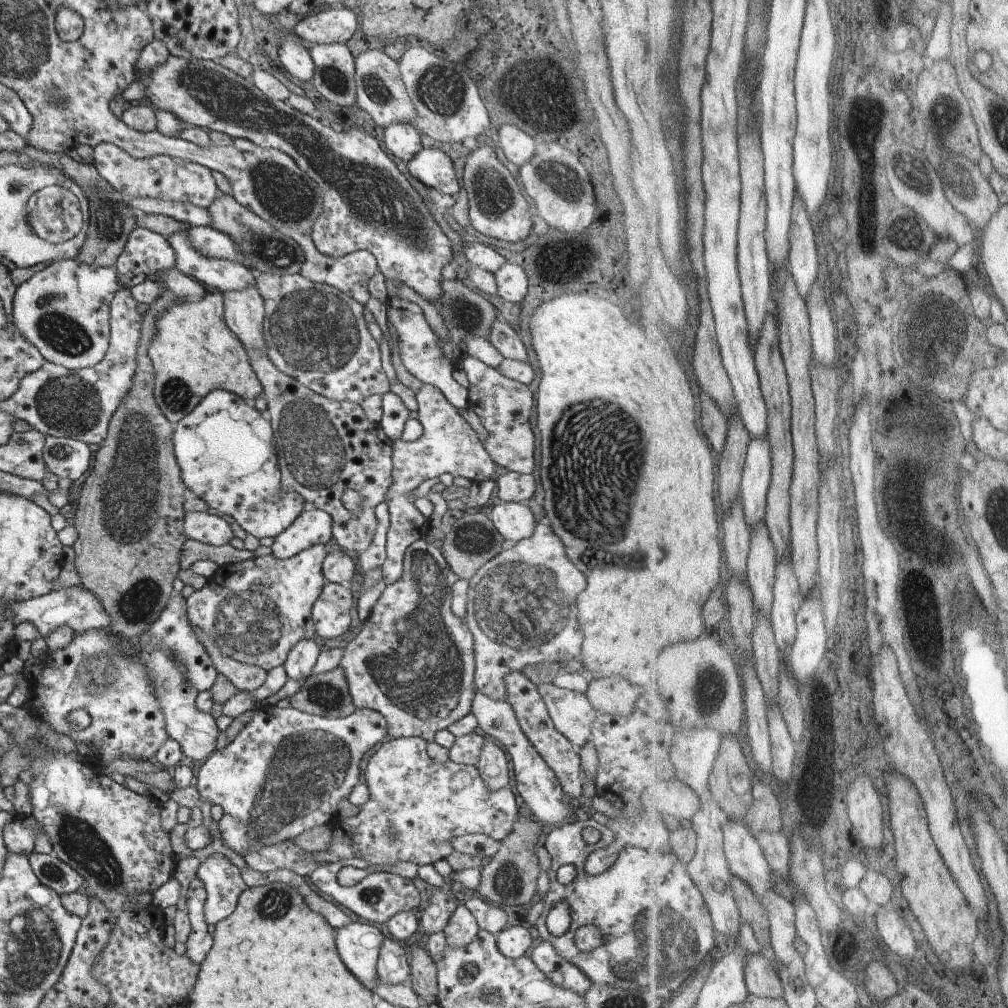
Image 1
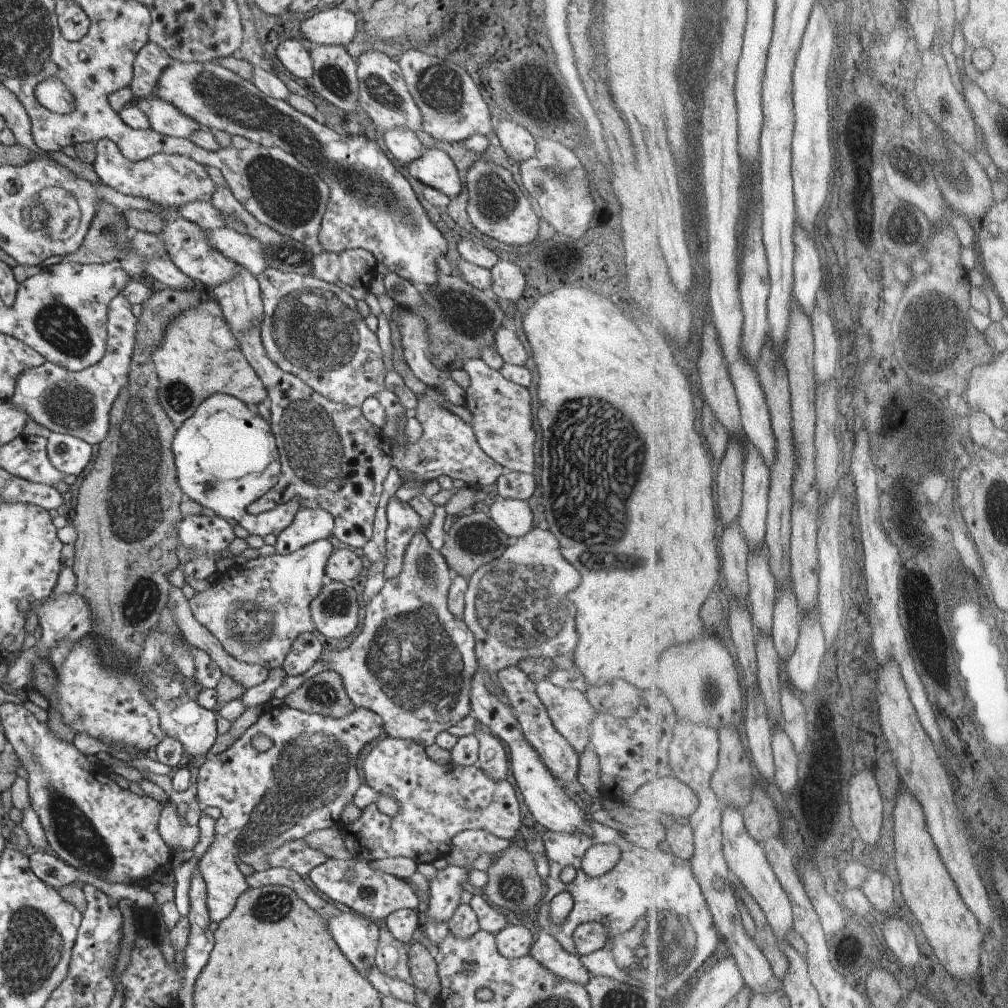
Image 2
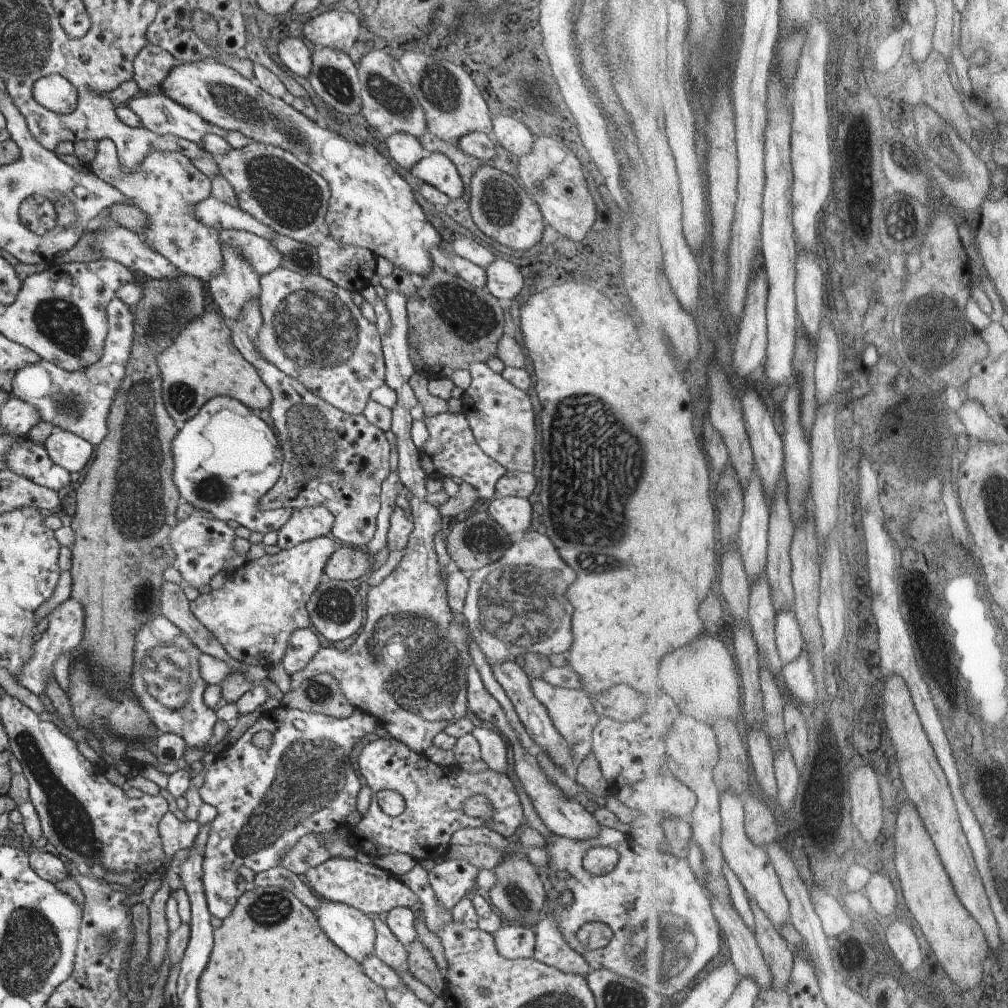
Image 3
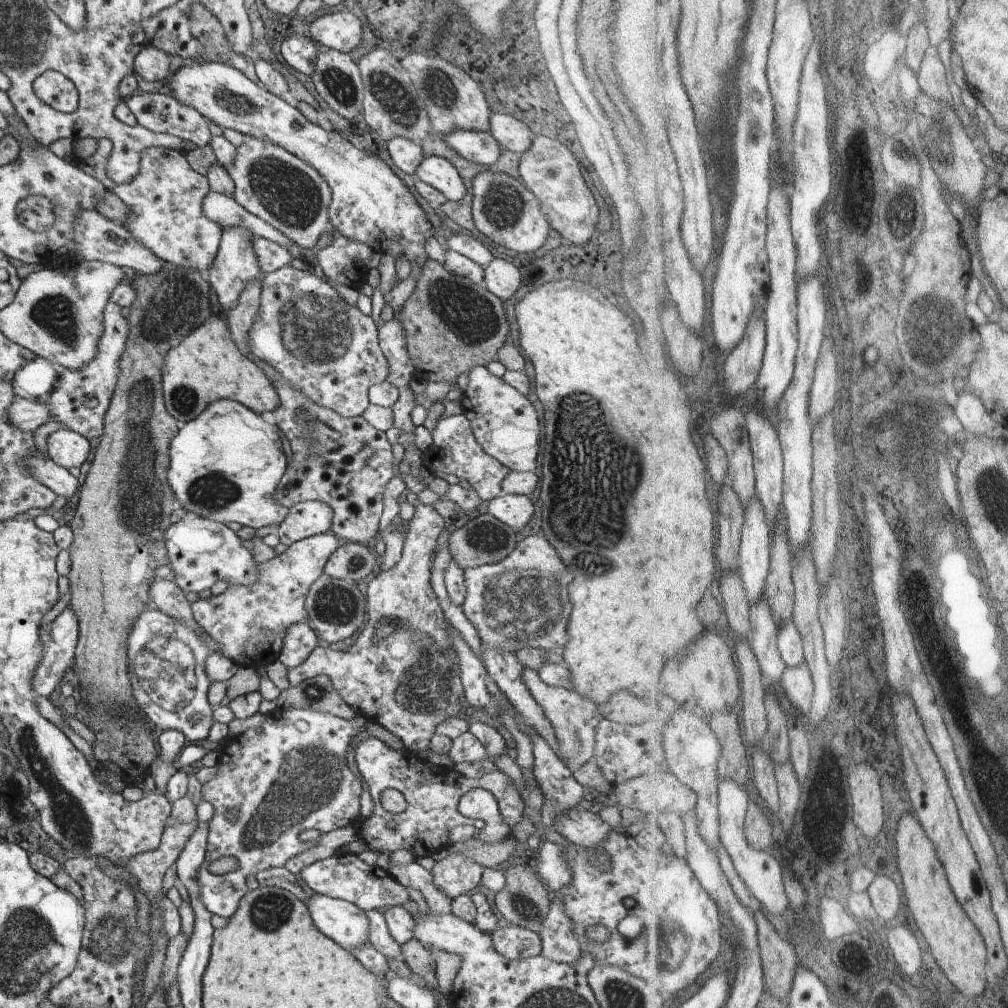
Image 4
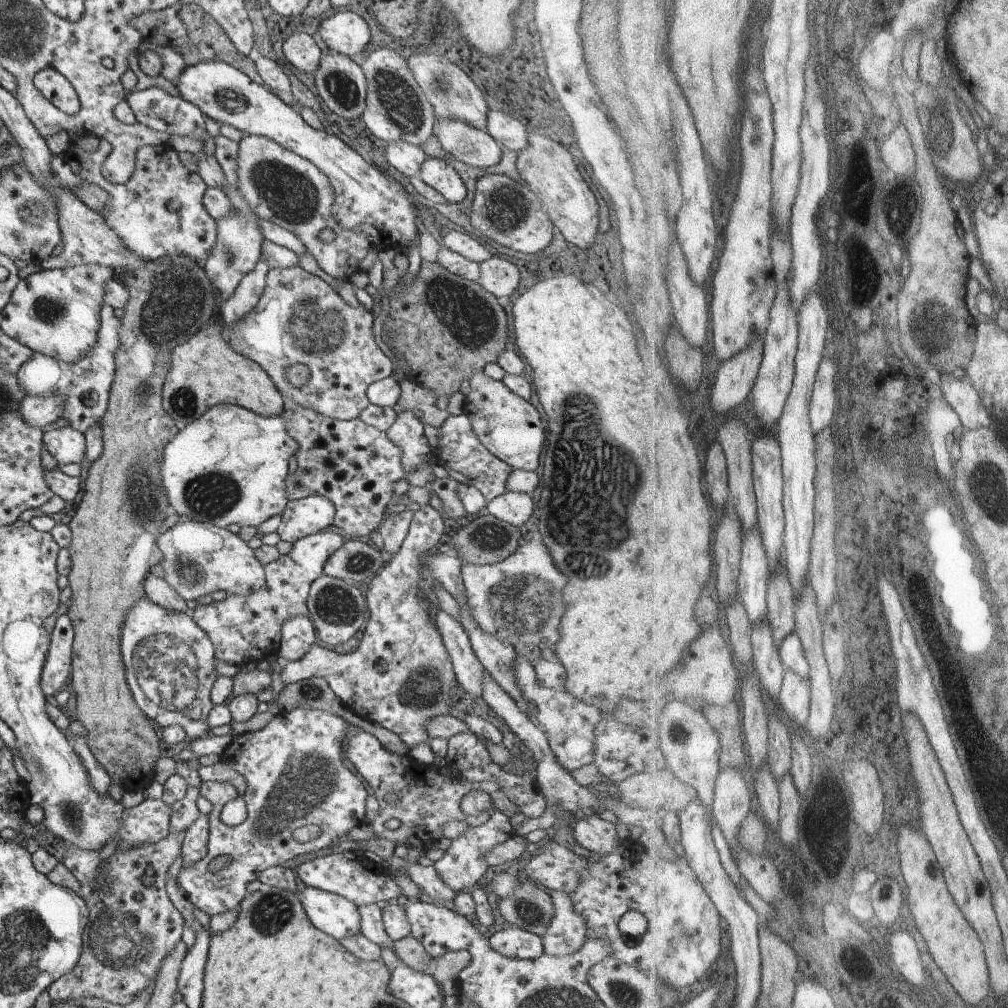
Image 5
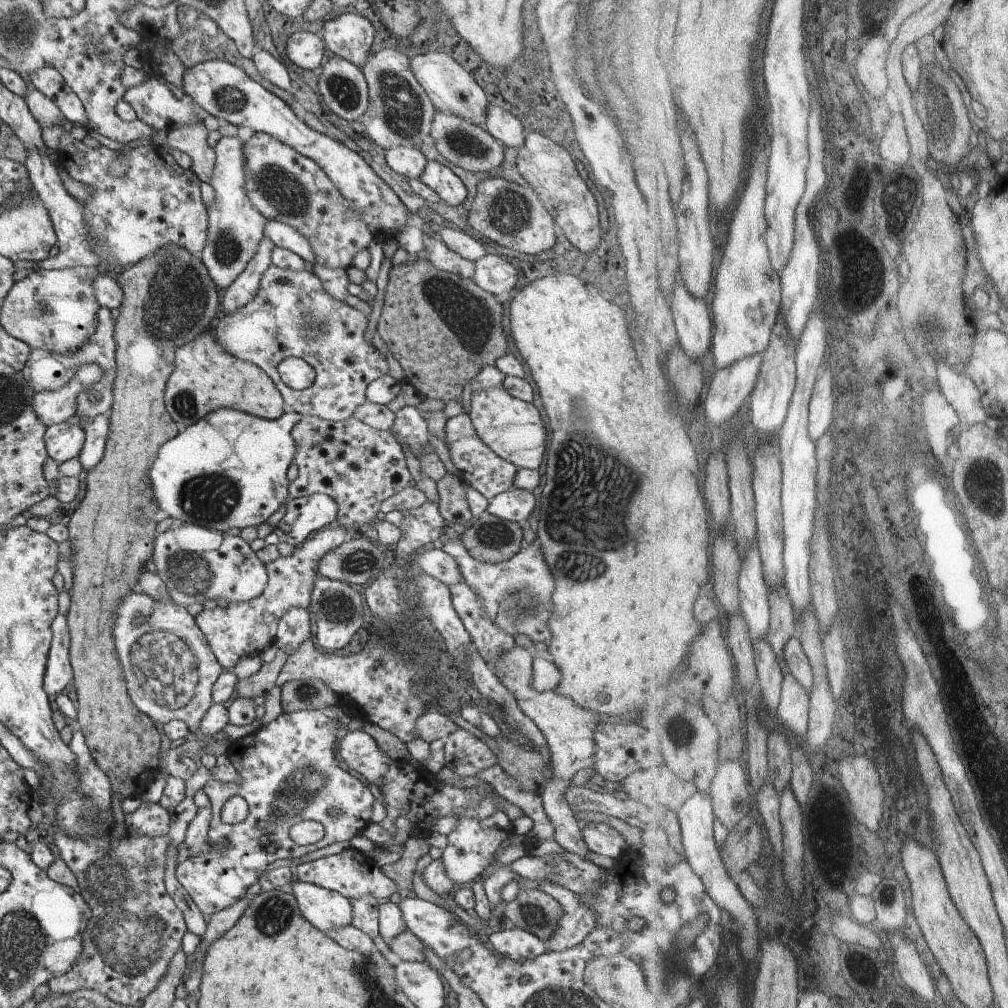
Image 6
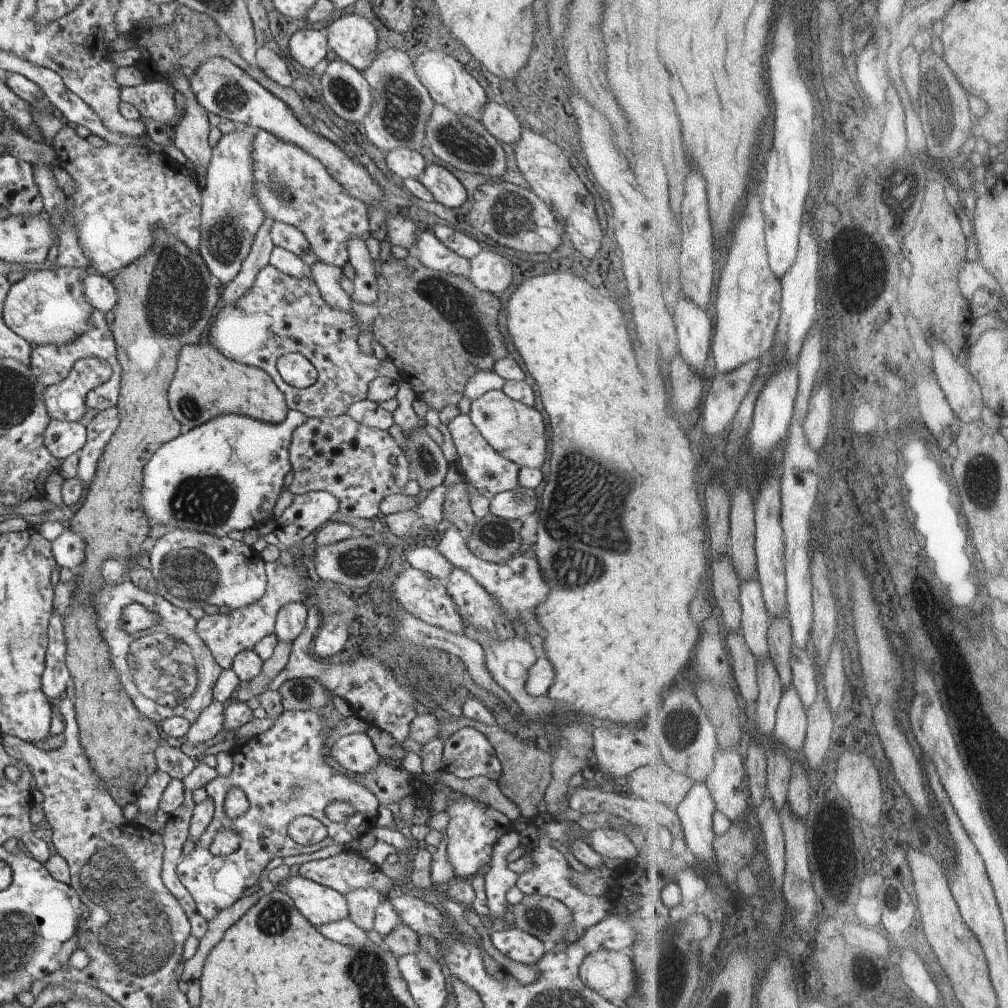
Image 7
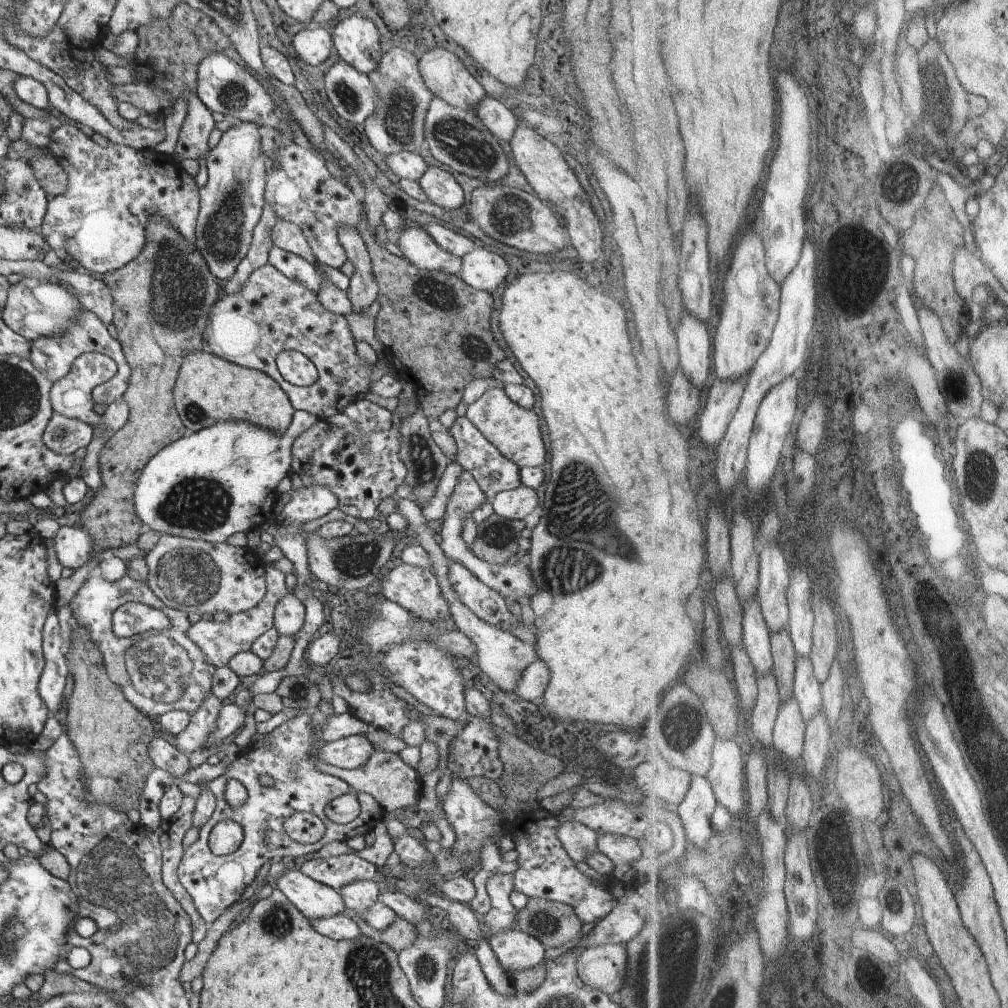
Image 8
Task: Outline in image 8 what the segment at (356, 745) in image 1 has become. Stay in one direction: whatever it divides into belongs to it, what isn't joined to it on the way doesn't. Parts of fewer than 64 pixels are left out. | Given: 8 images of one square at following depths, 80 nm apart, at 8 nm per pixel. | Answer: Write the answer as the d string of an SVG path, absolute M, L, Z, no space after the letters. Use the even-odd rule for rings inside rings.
M307 710L296 713L269 734L265 745L256 748L248 746L240 752L236 760L232 761L224 774L208 782L207 787L217 800L216 810L210 820L201 826L196 842L184 850L177 868L182 886L190 893L196 910L207 923L213 923L225 909L242 897L245 888L254 882L256 872L264 860L291 856L299 857L300 862L306 854L320 850L333 840L347 841L356 834L369 833L383 820L384 810L371 794L358 793L342 779L316 768L311 759L316 756L315 750L319 739L312 719L314 720ZM262 776L270 776L274 784L264 786L260 783ZM232 778L239 780L247 790L248 797L241 808L231 808L224 799L226 782ZM352 792L356 792L361 806L360 814L346 824L328 820L324 812L328 802L338 798L339 795ZM294 813L312 813L320 818L326 827L324 836L313 845L293 841L284 830L283 822ZM224 821L234 821L243 828L243 841L240 848L233 853L226 856L215 855L209 849L209 834L213 826Z

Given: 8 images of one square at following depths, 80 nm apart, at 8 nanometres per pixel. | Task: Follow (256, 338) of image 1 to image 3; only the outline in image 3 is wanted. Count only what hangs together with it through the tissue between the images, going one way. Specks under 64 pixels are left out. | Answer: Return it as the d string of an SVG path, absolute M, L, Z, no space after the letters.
M232 247L221 248L223 271L206 283L209 299L218 304L224 318L236 322L245 305L258 300L260 275L241 254Z

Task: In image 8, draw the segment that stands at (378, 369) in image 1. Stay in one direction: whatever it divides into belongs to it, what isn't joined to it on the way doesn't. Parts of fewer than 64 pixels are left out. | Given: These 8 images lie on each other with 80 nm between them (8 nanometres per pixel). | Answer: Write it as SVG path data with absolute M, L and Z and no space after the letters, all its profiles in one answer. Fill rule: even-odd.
M269 262L257 268L237 293L225 295L213 304L209 325L204 330L207 347L231 363L256 369L271 376L287 394L290 404L296 411L306 411L320 419L330 418L344 412L353 401L364 398L370 389L370 374L374 366L356 354L355 340L344 315L327 311L314 291L308 290L301 282L294 282L284 276ZM282 351L298 351L307 356L317 370L315 383L307 387L297 387L286 382L278 370L275 359Z

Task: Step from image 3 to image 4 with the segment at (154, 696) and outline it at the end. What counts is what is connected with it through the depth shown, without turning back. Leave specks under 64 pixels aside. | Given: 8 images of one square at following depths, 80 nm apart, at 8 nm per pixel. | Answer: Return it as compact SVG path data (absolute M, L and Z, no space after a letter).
M153 605L135 616L134 622L127 640L127 662L133 695L141 716L150 718L164 731L174 729L183 732L189 744L208 739L208 732L215 720L207 697L212 684L205 671L206 657L211 654L207 644L196 628L183 625Z

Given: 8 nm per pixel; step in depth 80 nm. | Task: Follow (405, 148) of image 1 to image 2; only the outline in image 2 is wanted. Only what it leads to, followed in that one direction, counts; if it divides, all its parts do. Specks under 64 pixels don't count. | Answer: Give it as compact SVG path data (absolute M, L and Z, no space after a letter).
M394 127L386 131L384 142L388 152L404 164L411 163L423 155L424 146L422 141L418 138L417 133L408 127Z

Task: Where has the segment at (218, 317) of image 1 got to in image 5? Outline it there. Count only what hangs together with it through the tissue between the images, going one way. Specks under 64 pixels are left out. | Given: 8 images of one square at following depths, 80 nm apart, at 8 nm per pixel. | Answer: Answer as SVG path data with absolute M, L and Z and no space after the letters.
M209 324L173 349L170 372L163 385L163 408L179 431L216 404L236 404L265 417L278 417L285 411L285 400L268 374L256 362L238 354L226 342L225 332L218 324Z

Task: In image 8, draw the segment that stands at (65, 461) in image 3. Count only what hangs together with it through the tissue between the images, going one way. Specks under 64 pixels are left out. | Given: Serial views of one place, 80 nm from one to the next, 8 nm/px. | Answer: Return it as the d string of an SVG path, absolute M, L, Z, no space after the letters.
M53 413L44 429L42 440L52 452L59 455L72 455L78 448L87 447L92 437L91 425Z

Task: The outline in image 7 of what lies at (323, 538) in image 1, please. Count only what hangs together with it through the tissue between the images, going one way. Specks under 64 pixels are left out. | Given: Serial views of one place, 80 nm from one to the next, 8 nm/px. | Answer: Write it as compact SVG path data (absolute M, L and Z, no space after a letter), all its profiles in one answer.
M326 491L295 495L282 516L275 520L274 534L281 547L301 545L302 540L322 528L339 511L339 500Z

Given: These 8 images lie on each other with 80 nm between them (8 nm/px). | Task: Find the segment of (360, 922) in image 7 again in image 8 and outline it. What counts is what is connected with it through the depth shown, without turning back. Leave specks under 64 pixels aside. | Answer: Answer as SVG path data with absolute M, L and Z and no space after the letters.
M354 881L343 886L338 892L342 896L345 906L363 918L369 908L377 903L383 888L374 881Z

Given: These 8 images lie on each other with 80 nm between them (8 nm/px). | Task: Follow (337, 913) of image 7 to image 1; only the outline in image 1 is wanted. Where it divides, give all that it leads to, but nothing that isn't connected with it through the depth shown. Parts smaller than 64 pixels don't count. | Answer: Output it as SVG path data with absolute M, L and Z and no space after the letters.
M359 919L336 930L335 943L342 962L375 994L374 990L379 983L377 960L386 938L376 926Z

